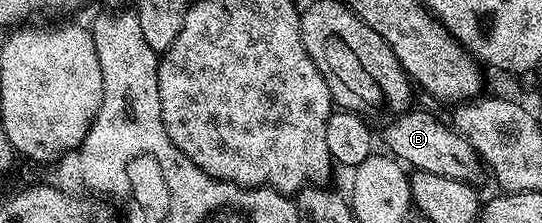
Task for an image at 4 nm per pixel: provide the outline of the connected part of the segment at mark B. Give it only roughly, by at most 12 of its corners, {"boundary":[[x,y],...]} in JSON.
{"boundary":[[429,112],[394,115],[385,144],[402,165],[466,180],[480,156]]}

